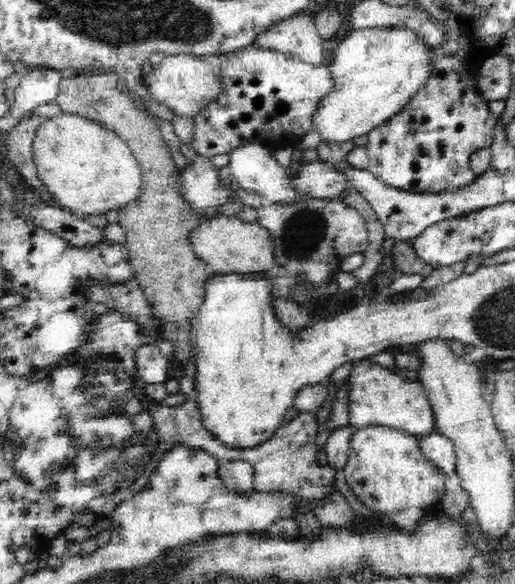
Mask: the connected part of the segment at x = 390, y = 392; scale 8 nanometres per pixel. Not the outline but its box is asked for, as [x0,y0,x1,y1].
[348,359,436,439]

